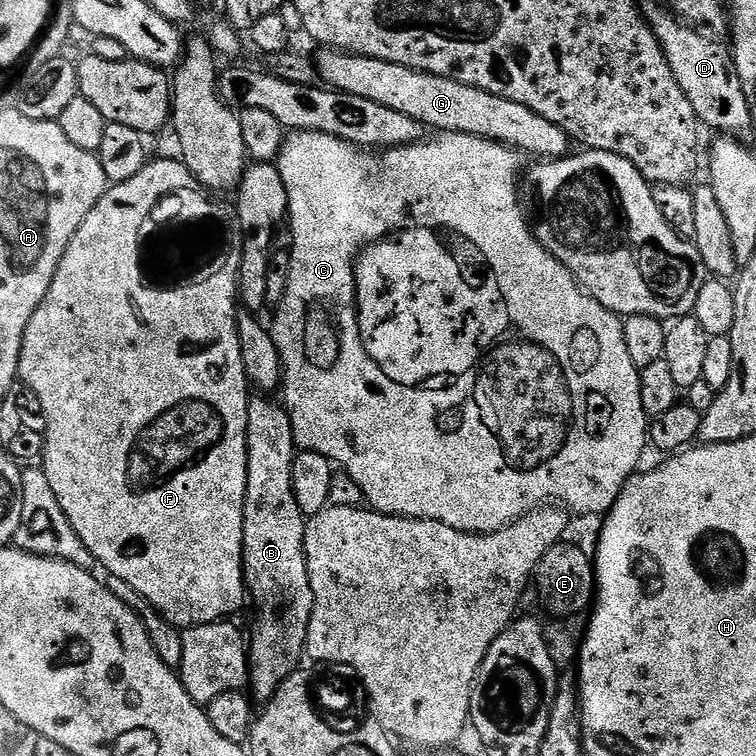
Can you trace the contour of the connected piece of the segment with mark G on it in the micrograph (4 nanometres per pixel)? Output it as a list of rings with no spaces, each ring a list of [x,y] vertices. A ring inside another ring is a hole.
[[[320,50],[314,56],[317,70],[320,72],[321,81],[327,84],[327,87],[334,88],[337,91],[346,94],[354,94],[358,98],[370,98],[370,102],[379,102],[380,105],[386,106],[386,110],[398,110],[398,114],[406,114],[406,118],[414,118],[414,122],[424,125],[425,129],[441,132],[461,132],[462,134],[470,134],[471,136],[480,136],[483,140],[495,140],[497,144],[507,144],[509,148],[519,150],[521,153],[529,152],[532,156],[540,156],[536,158],[563,158],[569,155],[570,141],[566,133],[558,126],[554,126],[554,122],[546,122],[546,118],[542,118],[542,114],[534,114],[534,110],[530,110],[526,106],[522,106],[518,102],[510,102],[510,98],[498,98],[498,94],[490,94],[486,90],[478,90],[474,86],[466,86],[462,82],[454,82],[454,78],[442,78],[438,74],[430,74],[429,72],[419,72],[413,68],[406,66],[398,66],[394,62],[386,62],[370,58],[369,56],[356,56],[352,52],[337,52],[335,50]]]

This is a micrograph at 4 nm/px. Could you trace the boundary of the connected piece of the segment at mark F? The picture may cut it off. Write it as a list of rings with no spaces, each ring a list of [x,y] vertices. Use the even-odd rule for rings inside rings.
[[[152,158],[149,159],[146,166],[142,166],[142,170],[138,170],[138,174],[134,174],[134,178],[126,178],[126,182],[113,184],[109,187],[107,194],[98,202],[98,206],[94,206],[94,210],[90,210],[90,214],[86,214],[86,222],[82,222],[82,226],[78,226],[78,234],[74,234],[70,246],[66,246],[66,254],[62,254],[62,262],[54,274],[54,282],[50,282],[50,290],[46,294],[42,306],[38,306],[34,318],[30,318],[30,326],[26,326],[26,334],[22,342],[22,354],[20,355],[19,375],[23,387],[34,390],[34,394],[38,394],[38,402],[42,402],[42,410],[46,414],[46,446],[44,447],[42,467],[51,488],[54,489],[55,496],[58,497],[58,506],[62,506],[62,514],[66,514],[70,526],[74,526],[74,534],[78,534],[78,538],[82,538],[86,550],[90,550],[90,554],[94,554],[97,565],[101,569],[105,568],[109,577],[122,579],[124,582],[128,582],[130,586],[134,586],[135,590],[138,590],[139,594],[146,598],[146,601],[156,612],[160,613],[173,627],[181,630],[235,617],[235,612],[243,606],[244,600],[246,604],[244,499],[246,498],[246,486],[248,485],[246,418],[248,417],[248,402],[250,399],[250,385],[248,383],[248,375],[244,369],[244,363],[242,362],[242,350],[238,350],[238,330],[236,329],[236,313],[238,311],[237,291],[226,288],[156,288],[160,286],[140,284],[139,273],[136,271],[136,235],[140,230],[140,224],[144,220],[144,215],[149,212],[148,207],[157,198],[164,196],[162,190],[169,189],[170,186],[186,186],[188,184],[197,183],[194,174],[190,174],[190,170],[185,166],[183,160],[179,158],[173,158],[173,160],[156,160],[156,158]]]

